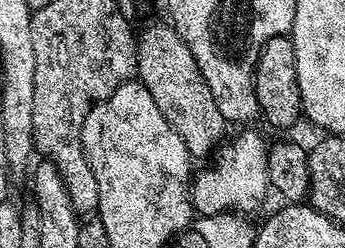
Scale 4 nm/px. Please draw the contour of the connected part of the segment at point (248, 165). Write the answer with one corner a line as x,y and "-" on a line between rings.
242,132
234,141
223,143
217,149
213,157
214,165
206,168
202,173
195,175
192,180
192,203
195,209
200,210
201,215
215,216
217,212
229,212
237,210
242,214
250,214
253,208
258,208
265,198
266,192
270,188
270,178
268,176
268,140
265,140
258,132

